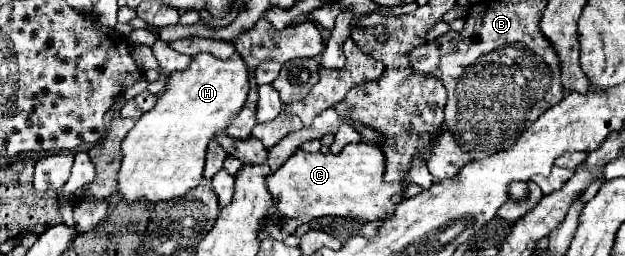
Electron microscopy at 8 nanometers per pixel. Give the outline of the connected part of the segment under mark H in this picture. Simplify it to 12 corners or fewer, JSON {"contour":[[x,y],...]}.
{"contour":[[234,55],[194,57],[122,141],[118,193],[194,189],[248,95]]}

